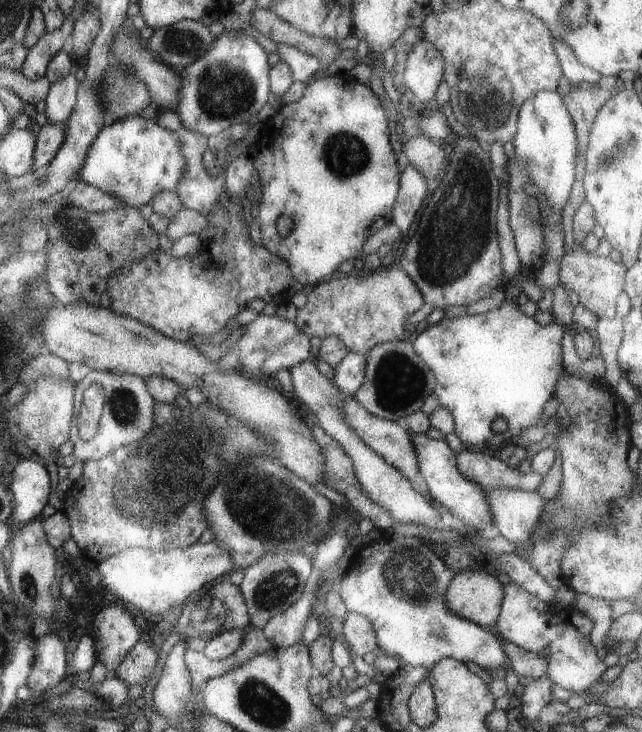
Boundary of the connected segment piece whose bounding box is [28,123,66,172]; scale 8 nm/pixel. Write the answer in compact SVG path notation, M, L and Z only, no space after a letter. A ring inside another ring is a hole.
M47 123L39 127L35 135L28 172L37 171L38 168L46 167L51 162L59 145L63 142L65 125L65 123Z

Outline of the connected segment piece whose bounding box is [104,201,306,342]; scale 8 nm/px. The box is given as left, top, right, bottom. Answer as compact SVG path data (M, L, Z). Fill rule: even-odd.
M229 201L228 211L223 212L216 203L209 213L201 213L208 216L208 226L215 228L215 235L209 242L201 241L197 254L173 258L169 252L157 248L141 261L131 261L118 268L107 279L104 290L109 308L142 322L167 338L185 342L191 341L195 334L215 334L228 318L242 312L241 308L255 298L281 308L294 293L306 290L295 282L283 257L249 244L239 201Z

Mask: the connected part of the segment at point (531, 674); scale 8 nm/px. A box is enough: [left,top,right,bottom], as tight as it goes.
[501,640,547,680]

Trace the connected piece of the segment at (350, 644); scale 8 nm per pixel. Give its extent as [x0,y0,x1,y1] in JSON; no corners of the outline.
[342,612,377,657]

